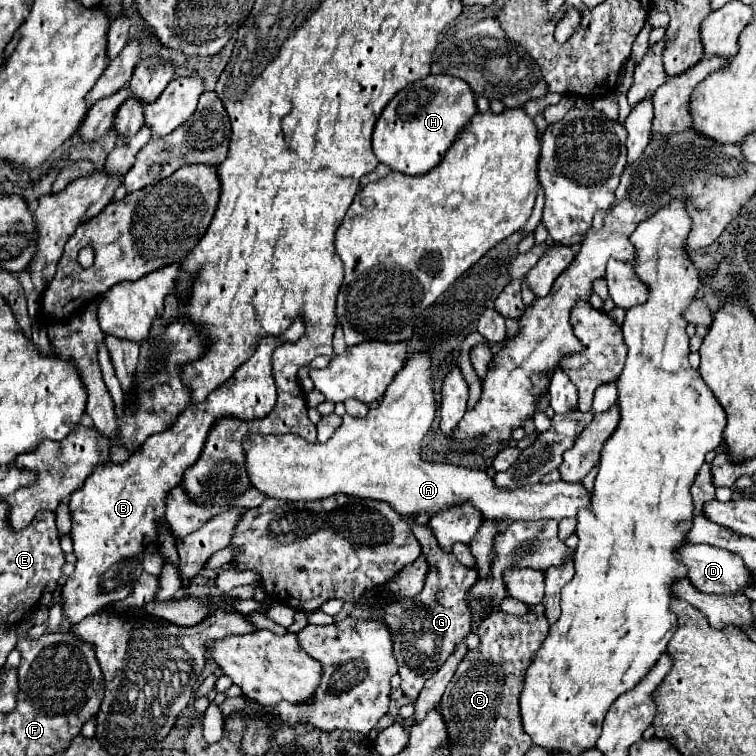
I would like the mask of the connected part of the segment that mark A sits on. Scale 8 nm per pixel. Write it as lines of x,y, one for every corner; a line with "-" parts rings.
422,349
412,353
396,373
384,399
366,417
344,415
342,425
326,443
308,443
298,435
248,435
242,445
252,487
276,499
314,501
330,495
354,495
386,501
402,517
420,511
442,511
456,505
472,505
482,513
482,521
528,521
576,517
580,507
588,507
590,493
582,483
536,483
516,489
498,487
480,469
452,463
432,463
420,457
422,439
436,417
432,353

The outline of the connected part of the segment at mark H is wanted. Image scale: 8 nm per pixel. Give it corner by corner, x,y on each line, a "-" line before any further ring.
428,75
418,79
408,85
408,89
396,93
378,117
372,135
374,155
392,171
400,171
404,175
426,175
442,161
446,151
454,145
456,135
476,113
476,95
472,95
466,81
452,79
448,75

